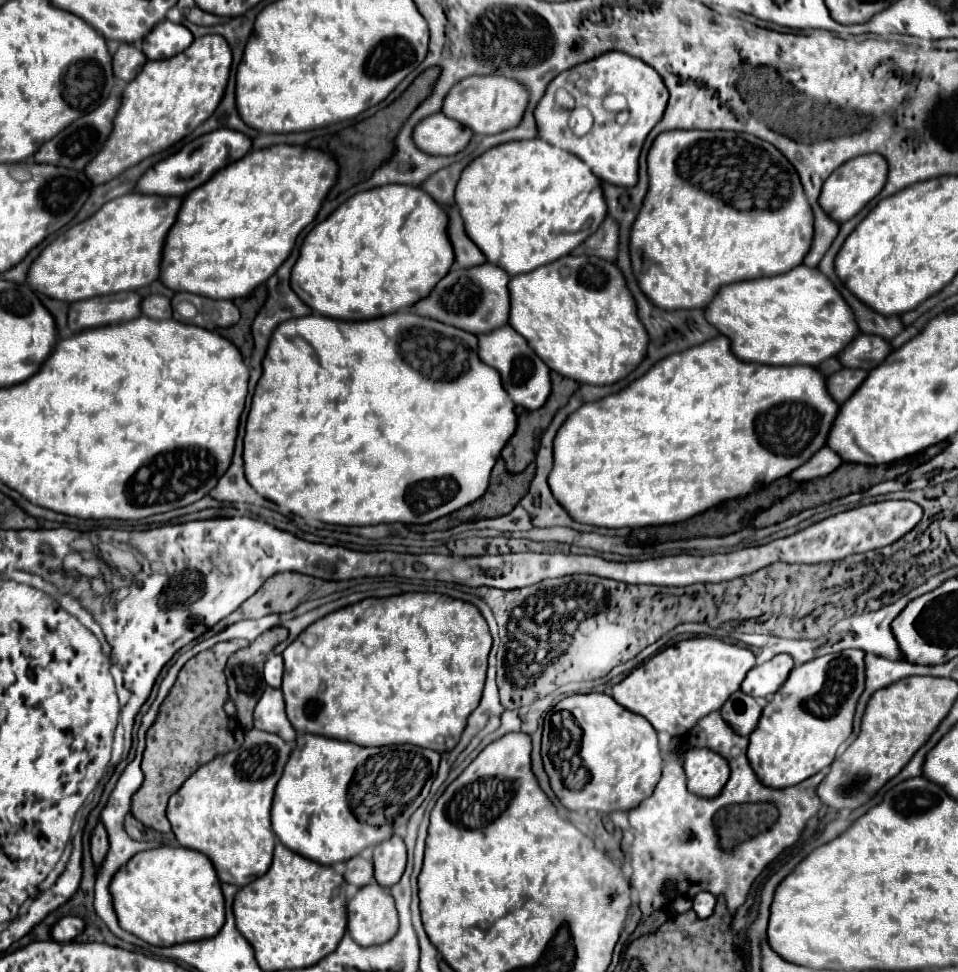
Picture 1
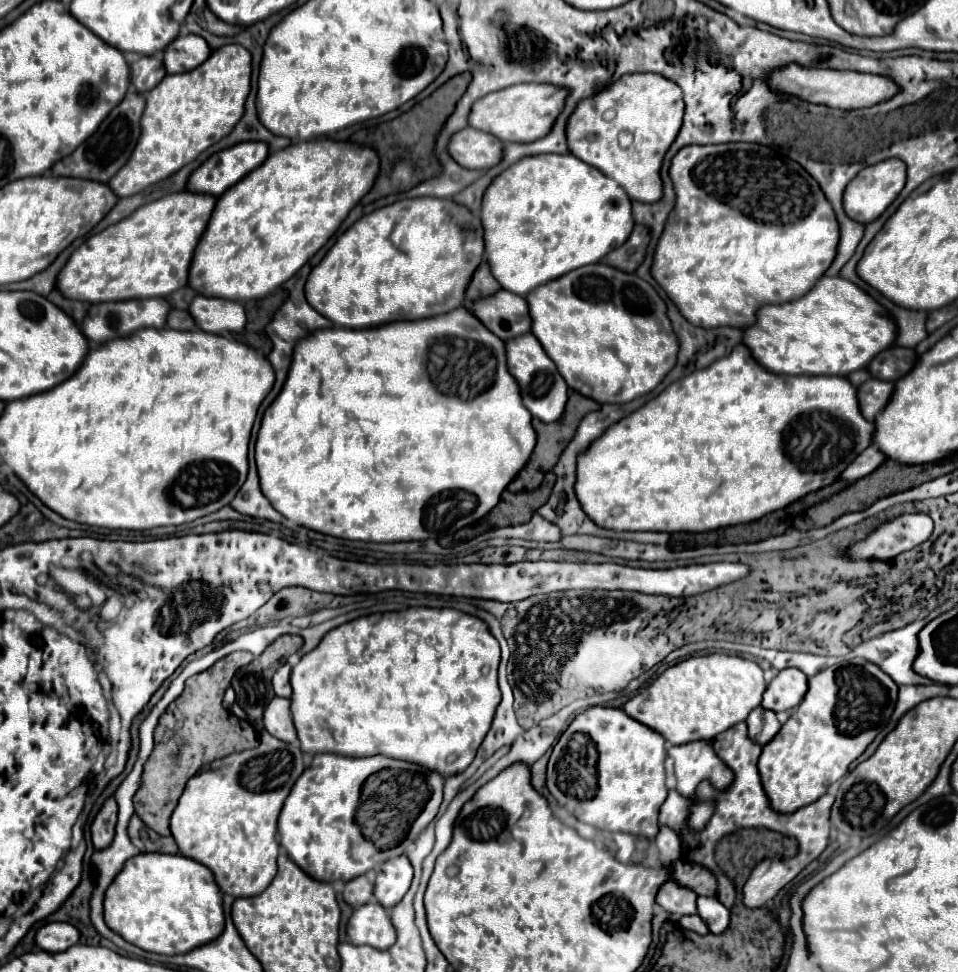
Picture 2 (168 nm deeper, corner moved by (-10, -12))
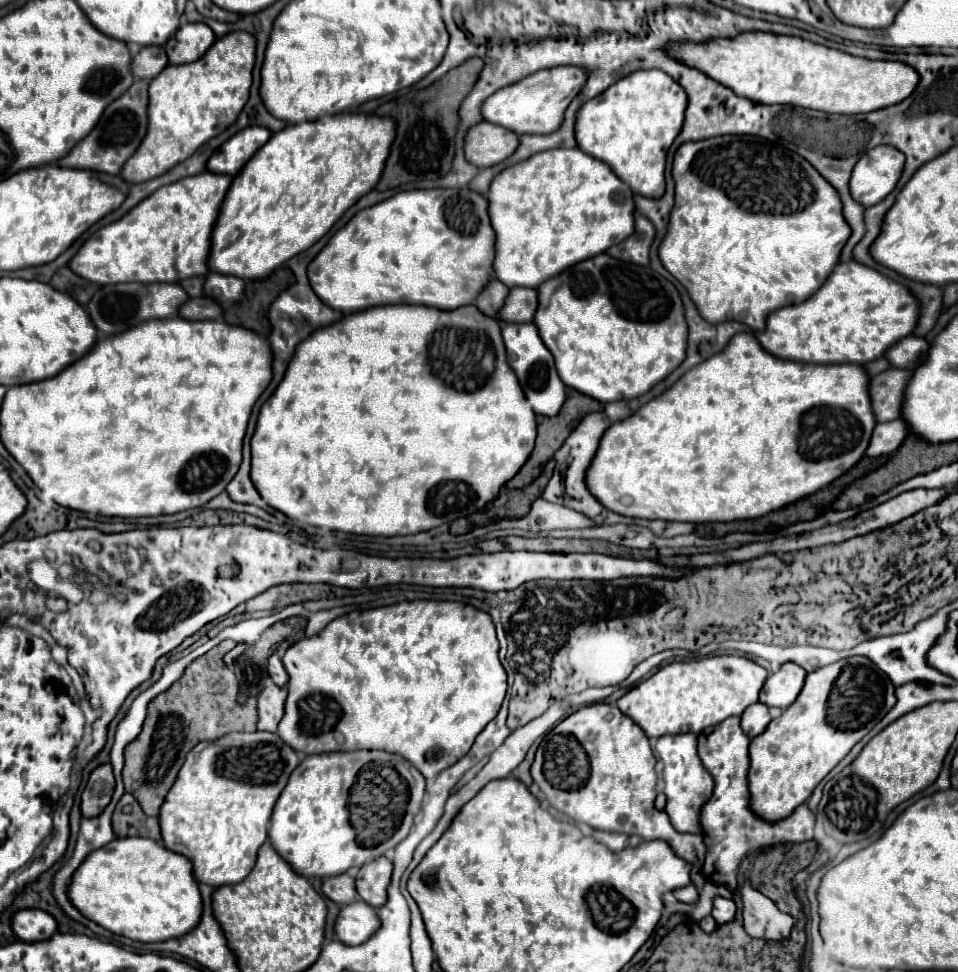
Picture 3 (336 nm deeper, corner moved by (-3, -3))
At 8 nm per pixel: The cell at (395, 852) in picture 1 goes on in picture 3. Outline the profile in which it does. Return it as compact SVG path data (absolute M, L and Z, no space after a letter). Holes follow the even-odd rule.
M379 856L373 862L361 866L357 874L357 894L361 896L363 902L367 902L373 908L379 908L387 902L387 886L391 880L391 870L393 864L385 856Z

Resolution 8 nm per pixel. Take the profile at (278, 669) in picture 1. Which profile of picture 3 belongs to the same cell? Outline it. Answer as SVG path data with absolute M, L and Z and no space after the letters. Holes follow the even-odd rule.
M273 654L271 658L269 658L269 676L271 676L271 680L277 684L277 686L285 686L287 684L287 672L285 672L285 668L283 668L283 662L281 662L281 658L279 658L279 654Z

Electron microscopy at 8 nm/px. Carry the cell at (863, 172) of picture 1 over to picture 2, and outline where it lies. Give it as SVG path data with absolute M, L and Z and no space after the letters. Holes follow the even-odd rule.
M886 159L876 165L864 167L846 187L844 191L844 211L850 219L866 225L874 219L878 219L886 207L900 195L902 187L906 183L906 165L900 159Z

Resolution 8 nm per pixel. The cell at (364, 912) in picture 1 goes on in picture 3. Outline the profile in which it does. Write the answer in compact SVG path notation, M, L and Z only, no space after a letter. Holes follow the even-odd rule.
M353 902L341 908L335 920L335 936L343 944L359 946L377 932L379 924L381 922L373 908L365 906L365 902Z

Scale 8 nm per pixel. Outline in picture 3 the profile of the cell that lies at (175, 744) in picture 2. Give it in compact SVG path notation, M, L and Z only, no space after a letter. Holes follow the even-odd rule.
M225 640L205 656L191 662L183 676L165 692L149 702L147 718L143 722L141 734L125 748L125 768L123 782L125 792L131 792L145 814L157 816L159 808L175 782L179 768L185 762L187 752L201 740L217 740L227 732L255 732L257 710L255 698L247 698L245 704L237 702L239 684L235 674L223 664L223 656L235 646L235 642Z

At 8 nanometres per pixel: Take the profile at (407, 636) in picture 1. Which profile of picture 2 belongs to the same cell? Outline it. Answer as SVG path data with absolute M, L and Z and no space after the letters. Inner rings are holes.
M410 607L404 611L392 611L392 613L374 613L360 619L354 619L350 623L344 623L332 631L328 631L316 649L306 653L298 665L292 669L292 719L294 727L298 731L300 747L302 751L308 751L312 755L316 753L338 753L348 757L370 757L370 755L386 755L392 759L404 759L412 763L420 763L422 767L428 767L432 771L440 771L442 775L460 773L464 771L484 735L488 733L488 727L492 723L492 715L496 711L496 703L500 703L500 689L498 689L498 663L500 663L500 645L494 639L494 635L488 631L488 625L468 613L456 611L456 609L430 609L430 607Z

